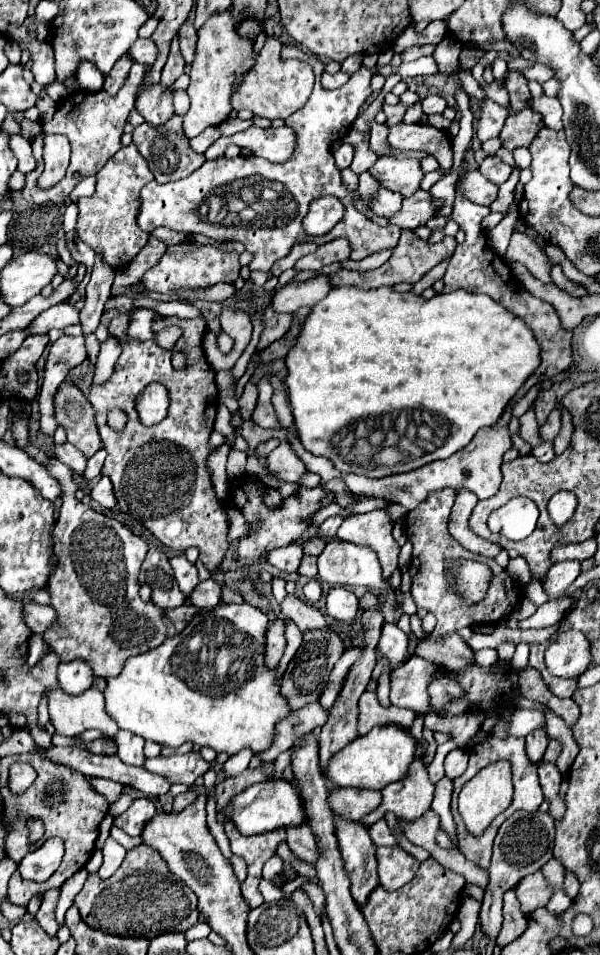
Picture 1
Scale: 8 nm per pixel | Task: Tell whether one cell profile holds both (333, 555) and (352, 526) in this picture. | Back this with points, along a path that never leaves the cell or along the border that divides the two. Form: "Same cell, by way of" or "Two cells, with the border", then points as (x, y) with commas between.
Two cells, with the border (336, 538), (341, 539), (341, 541), (355, 543), (356, 545), (371, 547), (375, 554), (377, 554), (382, 569), (383, 581), (388, 582)

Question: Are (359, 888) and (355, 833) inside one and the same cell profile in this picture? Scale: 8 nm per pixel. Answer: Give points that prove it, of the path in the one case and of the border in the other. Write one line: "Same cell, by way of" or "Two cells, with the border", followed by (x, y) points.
Same cell, by way of (358, 861)

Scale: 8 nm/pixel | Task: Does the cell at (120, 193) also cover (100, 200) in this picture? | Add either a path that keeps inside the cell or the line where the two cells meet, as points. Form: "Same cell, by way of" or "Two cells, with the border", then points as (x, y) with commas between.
Same cell, by way of (109, 207)

